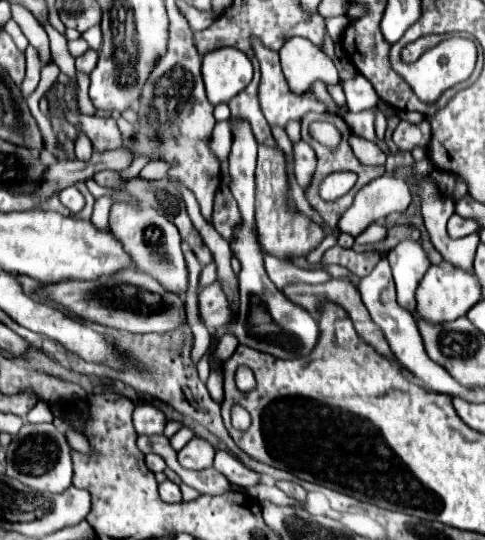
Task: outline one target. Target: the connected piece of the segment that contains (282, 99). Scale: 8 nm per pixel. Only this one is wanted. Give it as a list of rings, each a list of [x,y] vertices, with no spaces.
[[[260,43],[254,45],[254,51],[256,51],[256,57],[258,57],[258,61],[260,61],[260,69],[262,69],[260,93],[258,93],[258,95],[260,95],[260,105],[262,105],[264,117],[266,117],[266,121],[268,121],[270,125],[286,127],[288,121],[292,121],[292,119],[302,119],[302,115],[308,113],[308,111],[320,111],[320,113],[324,113],[324,111],[328,109],[322,101],[318,101],[318,99],[314,97],[312,91],[304,91],[304,93],[296,95],[296,93],[292,93],[292,91],[288,89],[288,83],[286,83],[286,79],[284,79],[282,69],[280,69],[280,59],[278,59],[278,53],[276,53],[276,51],[266,49],[266,47],[262,47]]]

